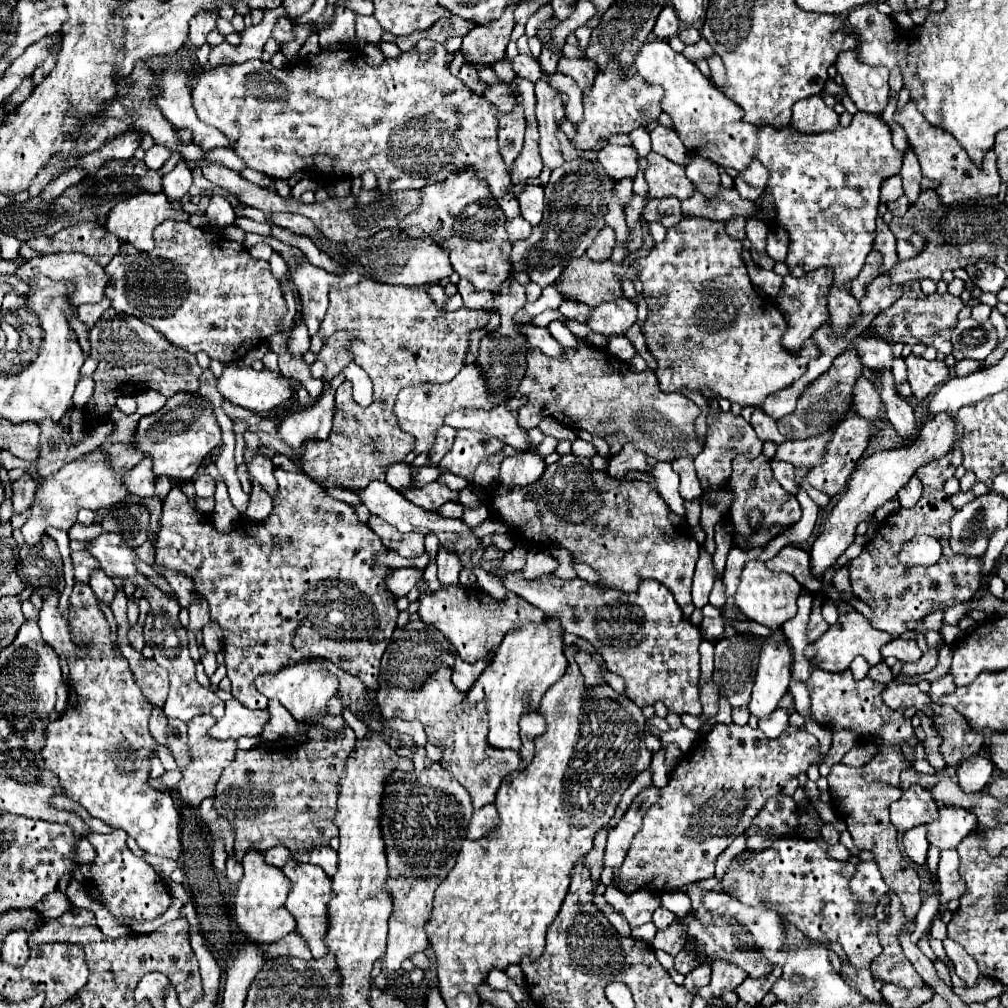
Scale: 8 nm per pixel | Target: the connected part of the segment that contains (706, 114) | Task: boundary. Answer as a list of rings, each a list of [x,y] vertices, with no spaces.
[[[645,41],[639,51],[635,53],[635,61],[633,61],[633,67],[635,71],[649,83],[649,85],[661,85],[663,87],[663,101],[661,101],[661,109],[673,119],[673,127],[679,135],[679,139],[683,141],[683,145],[687,147],[687,151],[691,151],[693,155],[699,153],[699,157],[707,157],[711,161],[715,161],[717,165],[723,165],[723,167],[733,167],[735,171],[745,171],[749,167],[751,161],[761,161],[767,169],[769,169],[769,181],[765,185],[765,193],[771,195],[773,199],[773,205],[775,205],[775,217],[773,217],[773,223],[781,229],[785,229],[789,233],[789,253],[787,253],[787,259],[785,259],[785,265],[789,267],[789,273],[793,277],[803,277],[805,273],[813,271],[813,269],[819,269],[819,267],[827,267],[833,271],[833,285],[829,287],[829,293],[827,293],[827,307],[829,307],[829,317],[831,321],[835,321],[835,325],[843,325],[843,329],[847,325],[851,325],[851,321],[855,321],[855,313],[859,313],[859,305],[855,305],[855,297],[843,287],[843,283],[847,281],[853,281],[863,263],[865,263],[865,257],[867,253],[871,251],[873,247],[873,239],[875,239],[875,217],[877,217],[877,207],[879,207],[879,187],[881,183],[891,177],[891,175],[897,175],[899,169],[901,169],[901,161],[903,161],[903,153],[899,153],[893,145],[891,145],[891,131],[887,127],[887,123],[879,117],[879,115],[869,115],[869,113],[855,113],[853,115],[853,121],[851,125],[847,127],[837,127],[833,131],[823,131],[823,133],[813,133],[813,135],[807,135],[807,133],[801,133],[797,131],[793,125],[787,125],[787,127],[781,127],[781,129],[775,129],[775,127],[755,127],[755,125],[749,125],[745,121],[741,121],[741,109],[737,103],[733,103],[731,99],[727,99],[717,87],[713,87],[713,83],[701,75],[701,71],[683,57],[683,53],[675,53],[667,41]]]

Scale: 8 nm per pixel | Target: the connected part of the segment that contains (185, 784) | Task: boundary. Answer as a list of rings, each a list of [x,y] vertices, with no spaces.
[[[197,715],[193,717],[187,727],[191,727],[189,735],[187,735],[187,747],[189,747],[189,755],[191,761],[187,767],[181,769],[183,779],[177,783],[177,795],[179,799],[189,805],[189,807],[199,807],[199,803],[207,797],[213,797],[215,793],[215,783],[221,777],[221,771],[229,765],[229,761],[233,761],[233,755],[237,751],[235,741],[219,741],[219,739],[209,739],[207,737],[207,729],[215,723],[215,719],[207,717],[207,715]]]

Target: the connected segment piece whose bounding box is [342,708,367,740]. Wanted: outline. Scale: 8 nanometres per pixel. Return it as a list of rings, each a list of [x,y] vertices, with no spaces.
[[[348,708],[343,710],[342,716],[344,718],[345,724],[354,731],[356,739],[363,739],[367,732],[366,726],[361,721],[359,721]]]

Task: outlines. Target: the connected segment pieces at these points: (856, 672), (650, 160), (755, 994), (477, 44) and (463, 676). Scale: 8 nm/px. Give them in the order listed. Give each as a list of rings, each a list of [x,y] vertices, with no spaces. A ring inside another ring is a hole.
[[[857,656],[851,663],[850,665],[850,669],[853,673],[853,676],[856,680],[861,680],[863,678],[865,678],[865,676],[867,675],[870,666],[868,665],[868,663],[866,662],[866,660],[861,657],[861,656]]]
[[[653,151],[647,155],[645,181],[649,185],[647,199],[663,199],[663,197],[687,199],[691,197],[691,193],[695,193],[691,181],[687,181],[687,175],[683,173],[683,165],[677,165]]]
[[[775,969],[775,973],[771,973],[771,977],[767,977],[767,981],[759,981],[759,979],[745,979],[739,987],[737,987],[737,995],[739,999],[743,1001],[753,1001],[753,1003],[759,1003],[765,995],[767,995],[767,989],[771,989],[773,981],[777,981],[779,977],[779,969]]]
[[[513,1],[511,5],[507,5],[507,9],[503,11],[503,15],[499,19],[471,29],[463,37],[461,51],[479,63],[501,61],[505,57],[505,47],[509,43],[509,35],[515,27],[513,11],[517,9],[517,5],[519,5],[519,1]]]
[[[455,655],[455,667],[453,667],[453,685],[459,689],[459,691],[467,691],[471,689],[471,685],[479,679],[479,675],[485,671],[487,667],[487,661],[477,661],[475,665],[463,661],[459,655]]]

